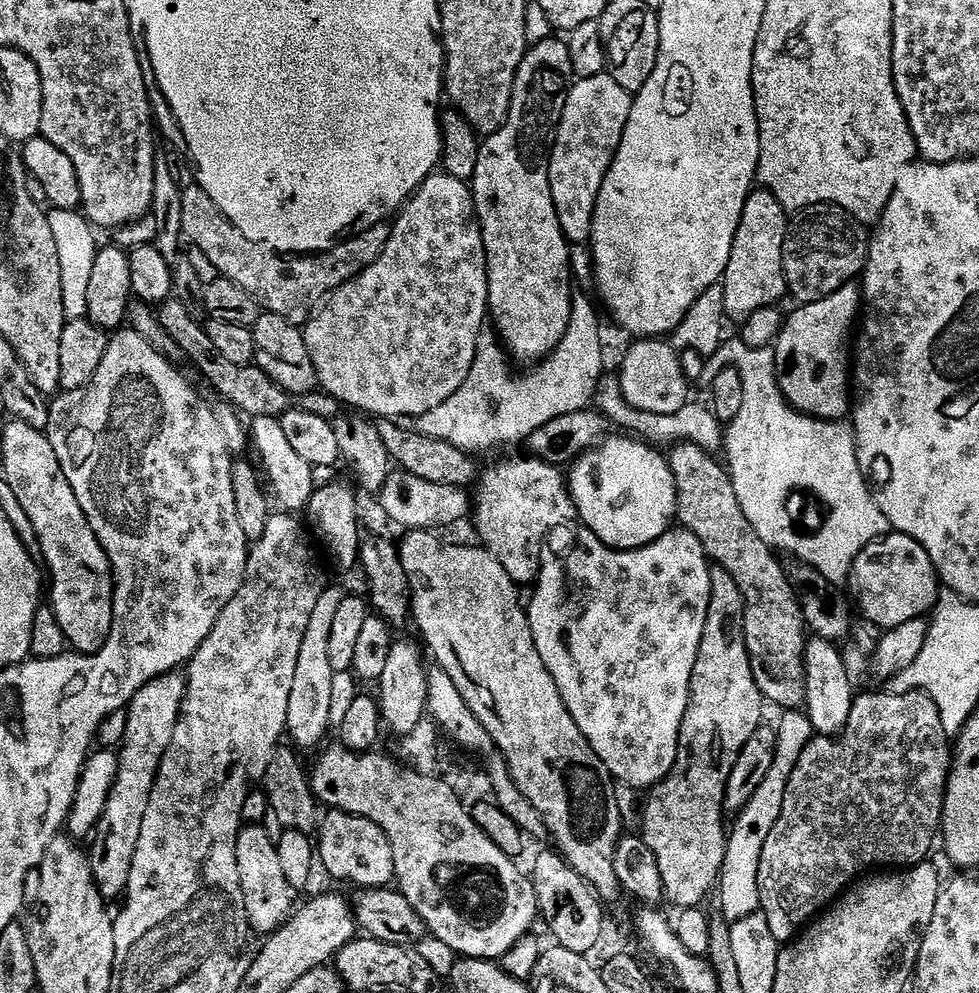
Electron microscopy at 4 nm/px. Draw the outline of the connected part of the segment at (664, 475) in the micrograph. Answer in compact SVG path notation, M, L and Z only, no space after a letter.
M612 434L604 443L591 448L585 456L579 456L571 465L572 473L567 473L568 493L576 503L579 523L584 523L583 527L593 532L596 539L608 548L645 548L647 544L665 536L677 519L674 474L670 470L665 453L655 450L660 451L643 439L633 438L628 434Z

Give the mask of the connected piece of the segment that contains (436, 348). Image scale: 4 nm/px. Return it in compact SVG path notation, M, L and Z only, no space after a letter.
M447 174L427 176L424 183L416 189L408 203L400 209L392 224L390 242L386 242L386 250L374 266L362 270L358 278L354 278L332 293L326 303L303 325L304 341L310 350L310 358L316 367L316 378L319 387L341 405L350 407L360 414L372 418L415 418L434 410L434 406L442 406L462 382L466 382L466 374L470 374L470 366L474 366L474 354L478 350L478 338L485 331L488 311L488 259L484 249L484 239L480 229L480 219L476 217L476 203L472 197L471 187L465 181Z

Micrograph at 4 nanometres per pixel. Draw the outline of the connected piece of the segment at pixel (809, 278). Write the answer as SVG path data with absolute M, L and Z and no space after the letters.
M817 206L797 215L791 221L788 236L784 240L784 277L788 283L791 299L796 299L797 305L818 302L834 294L839 288L853 283L868 265L869 243L870 236L865 225L853 220L851 215L845 214L835 206Z

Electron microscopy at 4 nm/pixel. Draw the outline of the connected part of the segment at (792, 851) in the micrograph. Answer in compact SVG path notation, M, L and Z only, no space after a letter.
M891 690L862 694L860 692L855 697L853 709L850 710L849 720L843 732L835 738L817 734L812 738L809 744L805 743L801 747L800 757L786 786L782 814L778 814L778 822L774 822L774 830L770 830L762 846L762 858L758 866L760 911L770 922L770 930L774 933L774 938L781 942L791 942L801 935L802 929L809 923L810 918L823 913L857 878L873 870L907 870L925 863L931 857L928 855L932 852L932 843L935 840L937 843L938 833L944 823L944 793L948 790L948 775L952 773L953 745L946 730L942 730L942 716L938 714L938 706L934 706L934 702L924 692L898 693Z

